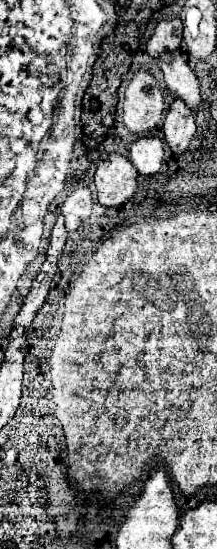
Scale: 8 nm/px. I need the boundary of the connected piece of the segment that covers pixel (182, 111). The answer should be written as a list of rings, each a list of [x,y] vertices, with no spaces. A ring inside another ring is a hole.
[[[177,98],[171,104],[165,124],[163,124],[163,134],[165,134],[167,146],[171,148],[173,154],[183,154],[189,148],[189,144],[195,136],[195,120],[183,100]]]

